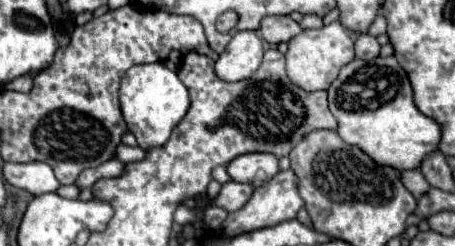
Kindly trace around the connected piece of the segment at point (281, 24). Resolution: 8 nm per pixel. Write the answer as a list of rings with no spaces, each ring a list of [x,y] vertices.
[[[268,16],[260,22],[260,34],[268,44],[288,42],[292,36],[300,34],[302,28],[290,16]]]

